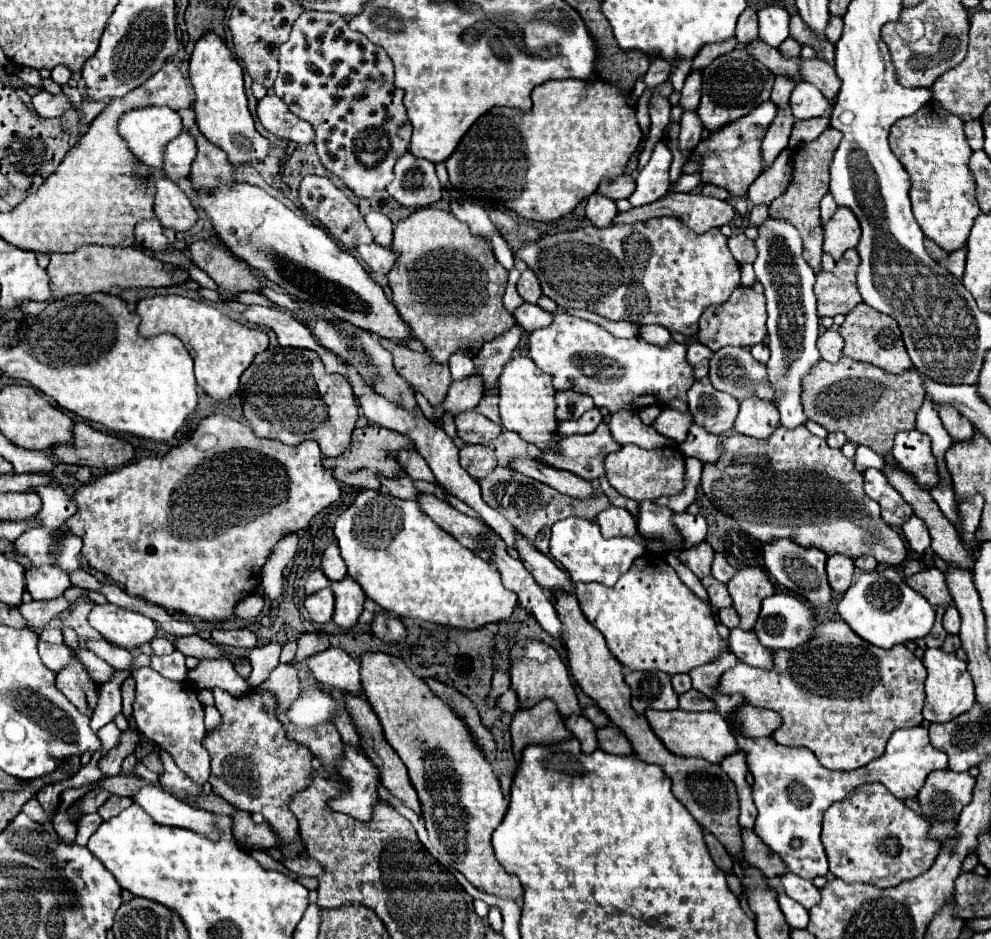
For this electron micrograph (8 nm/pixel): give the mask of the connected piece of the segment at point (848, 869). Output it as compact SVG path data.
M861 784L861 788L855 788L845 800L831 804L825 810L821 842L829 858L829 870L837 878L845 882L867 882L877 888L891 888L905 880L917 878L933 866L941 844L929 836L929 828L931 824L923 816L909 810L883 784Z

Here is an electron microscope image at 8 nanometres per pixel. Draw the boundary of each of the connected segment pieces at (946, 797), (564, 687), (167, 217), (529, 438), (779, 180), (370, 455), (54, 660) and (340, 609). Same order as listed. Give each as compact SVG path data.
M931 772L917 794L923 816L941 822L955 820L963 806L971 802L973 786L975 778L969 772Z
M545 646L547 658L545 660L537 660L537 658L527 658L523 654L511 658L511 688L517 692L519 698L519 708L529 708L535 706L541 700L553 700L559 708L559 714L563 718L571 716L571 714L581 714L575 690L571 686L569 680L569 672L567 666L563 664L563 660L559 658L559 654L555 652L555 648Z
M159 178L155 182L155 204L153 212L171 230L189 230L197 222L197 212L185 192L169 178Z
M527 356L511 358L499 376L499 410L503 428L517 432L525 442L531 442L537 448L553 448L557 442L557 436L553 434L557 426L553 394L555 388L551 384L551 376L541 372L533 360Z
M783 150L781 156L773 162L773 166L759 174L759 178L749 186L747 198L753 204L771 204L777 196L785 192L785 188L791 182L791 162L789 162L791 150Z
M363 426L363 428L353 430L353 442L347 452L343 452L337 458L325 458L323 464L327 468L333 468L333 476L343 484L349 484L355 488L365 488L365 490L379 490L381 476L397 478L403 474L403 468L401 468L399 460L393 458L393 452L411 450L411 448L415 448L415 446L405 434L387 430L383 426Z
M39 642L39 656L41 656L45 668L49 668L53 674L59 674L61 668L69 666L69 660L73 658L71 650L65 644L55 646L55 644L47 644L47 642Z
M345 578L341 582L331 584L331 590L335 594L335 616L333 616L333 622L343 630L353 628L357 624L361 612L363 612L365 594L363 594L361 586L355 580Z

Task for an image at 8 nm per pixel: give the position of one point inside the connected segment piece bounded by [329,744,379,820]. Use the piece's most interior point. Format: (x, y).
(358, 773)

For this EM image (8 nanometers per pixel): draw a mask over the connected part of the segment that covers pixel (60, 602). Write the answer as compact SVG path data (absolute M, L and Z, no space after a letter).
M61 596L55 600L47 600L47 602L29 602L29 604L21 604L19 612L25 616L27 628L29 630L41 630L49 624L49 620L53 620L55 616L59 616L63 610L67 610L71 604Z

